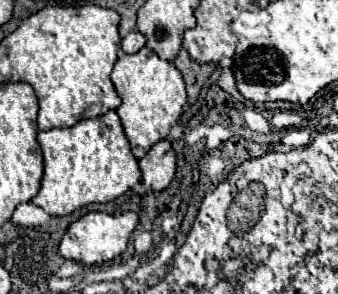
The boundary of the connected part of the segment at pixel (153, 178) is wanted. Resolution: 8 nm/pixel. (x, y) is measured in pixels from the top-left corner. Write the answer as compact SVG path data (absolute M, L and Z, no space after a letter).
M169 140L157 142L151 152L145 154L145 158L139 160L141 172L143 172L143 184L151 190L163 190L169 186L169 182L175 176L177 170L177 156Z

